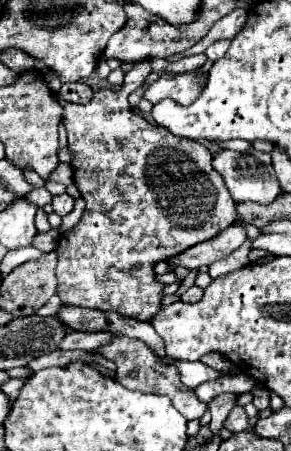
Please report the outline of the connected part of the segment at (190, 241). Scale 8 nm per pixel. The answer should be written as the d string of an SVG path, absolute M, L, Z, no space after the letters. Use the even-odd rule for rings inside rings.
M99 90L85 106L59 98L57 102L63 106L63 126L73 152L73 180L87 202L87 210L77 226L71 232L63 232L59 238L57 294L63 304L69 306L105 312L113 310L121 316L149 322L161 308L159 302L163 298L163 284L155 280L153 272L155 262L167 260L171 254L179 254L199 242L205 242L231 226L237 216L235 202L221 176L211 166L211 152L197 140L173 136L169 130L149 124L141 114L129 108L127 92Z

